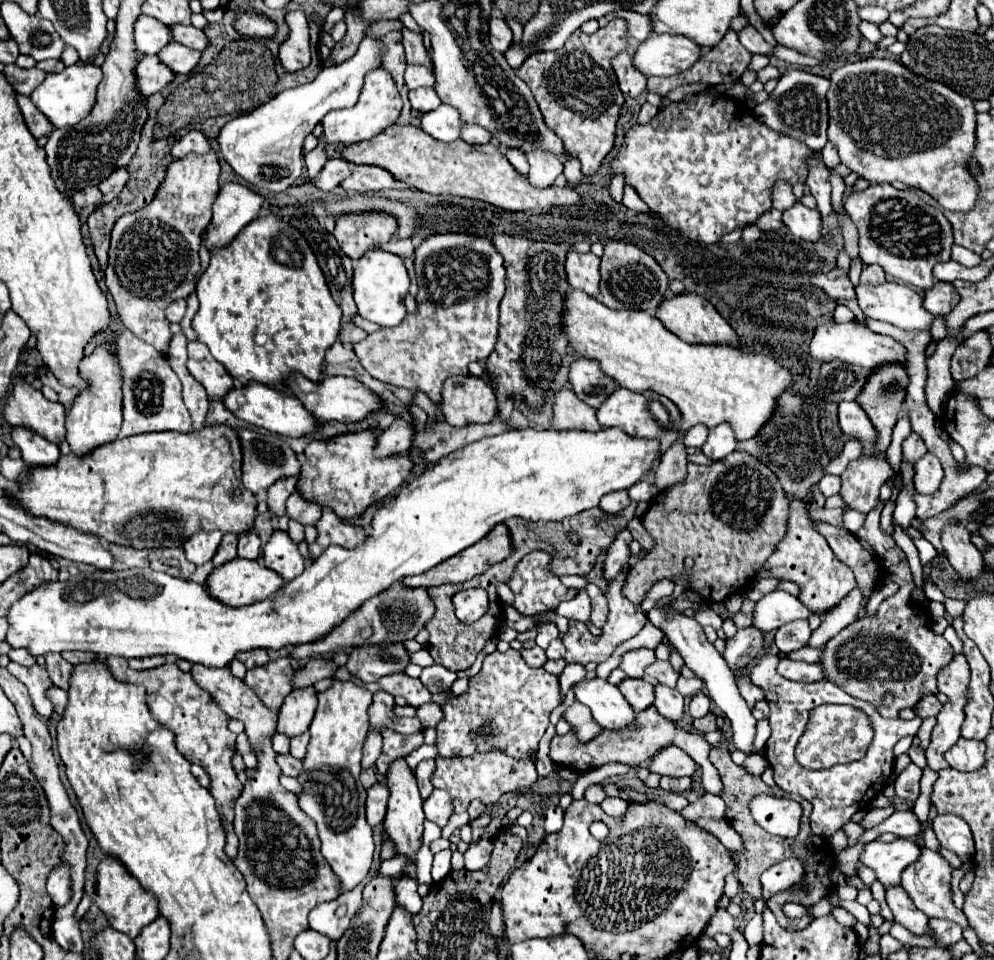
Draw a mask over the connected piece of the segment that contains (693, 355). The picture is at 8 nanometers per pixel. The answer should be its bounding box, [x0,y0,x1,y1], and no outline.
[564,289,794,439]

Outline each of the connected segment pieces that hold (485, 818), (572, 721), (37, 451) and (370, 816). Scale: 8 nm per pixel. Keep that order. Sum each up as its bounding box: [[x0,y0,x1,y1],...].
[[470,815,490,841],[562,703,602,742],[12,427,60,467],[366,781,388,827]]

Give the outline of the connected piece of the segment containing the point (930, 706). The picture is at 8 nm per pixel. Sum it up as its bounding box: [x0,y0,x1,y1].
[914,695,942,719]

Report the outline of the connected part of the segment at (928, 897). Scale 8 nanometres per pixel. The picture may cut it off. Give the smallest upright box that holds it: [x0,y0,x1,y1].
[902,847,970,929]

